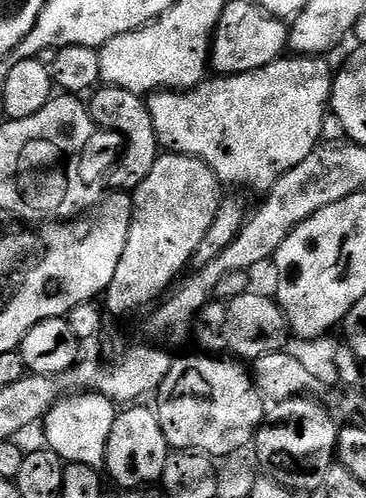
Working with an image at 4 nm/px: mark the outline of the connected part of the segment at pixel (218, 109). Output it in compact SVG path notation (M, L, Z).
M283 57L276 60L272 65L264 65L264 69L256 69L252 73L210 77L199 83L198 86L184 91L168 91L165 89L155 91L149 96L148 106L154 118L158 142L167 152L203 159L212 169L212 173L216 173L218 182L223 185L231 183L234 187L251 187L252 190L259 191L259 193L268 192L272 189L272 185L276 185L276 181L280 181L280 177L284 177L284 173L288 173L288 169L296 169L296 165L300 165L300 161L304 161L304 157L308 157L308 153L312 153L320 146L321 139L318 138L322 135L322 126L326 123L326 115L328 119L330 91L334 88L335 72L332 67L330 71L328 60L329 58L326 57Z

